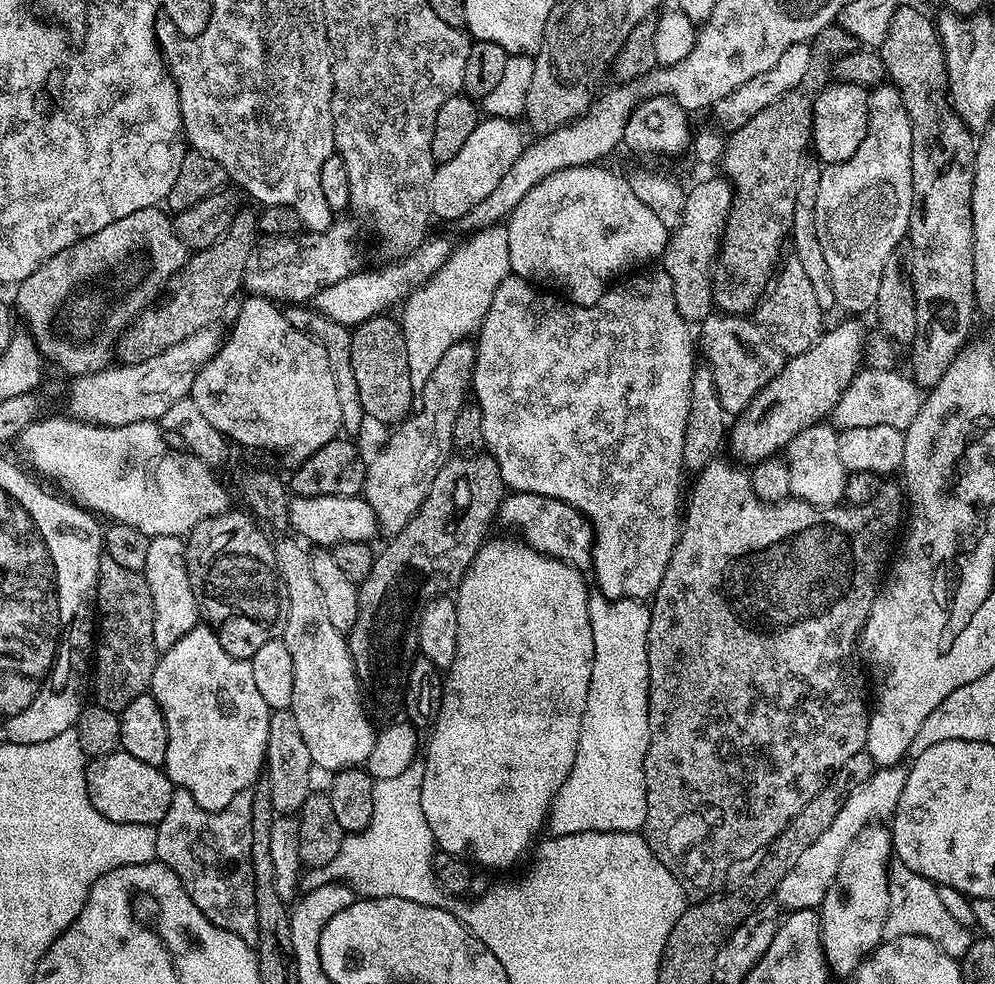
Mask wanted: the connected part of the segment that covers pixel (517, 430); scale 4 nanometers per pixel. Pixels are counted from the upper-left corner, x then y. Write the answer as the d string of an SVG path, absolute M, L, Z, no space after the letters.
M662 270L648 272L645 276L632 276L625 284L617 283L609 287L607 292L602 294L602 298L594 306L583 308L577 304L569 304L567 300L548 290L541 290L537 285L529 284L521 276L509 274L507 278L494 290L494 298L490 302L490 310L486 310L486 318L480 323L476 345L476 365L472 371L472 387L474 402L482 410L482 430L484 431L483 447L489 456L494 457L498 462L498 470L502 476L505 489L512 492L529 492L530 494L542 494L546 498L556 498L570 506L577 508L585 518L592 521L592 566L591 571L596 572L595 587L607 600L640 600L647 601L655 596L658 586L662 582L662 574L666 574L666 566L672 557L672 551L676 545L676 539L680 537L680 525L682 523L682 496L680 491L684 488L684 475L686 469L682 458L682 444L686 442L686 414L690 414L690 386L692 385L692 373L698 367L698 356L694 351L694 332L687 320L678 314L678 302L674 302L674 286L670 282L670 274Z

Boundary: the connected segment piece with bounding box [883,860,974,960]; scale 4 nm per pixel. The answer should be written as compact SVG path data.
M897 860L893 861L889 865L888 870L888 893L890 894L890 902L887 906L886 924L883 926L884 940L912 936L929 937L931 941L946 950L952 957L959 960L963 959L966 950L972 945L974 939L973 933L970 934L967 928L952 914L939 892L941 892L939 887L931 880L923 878L920 874L915 874L914 870L910 870L905 863Z

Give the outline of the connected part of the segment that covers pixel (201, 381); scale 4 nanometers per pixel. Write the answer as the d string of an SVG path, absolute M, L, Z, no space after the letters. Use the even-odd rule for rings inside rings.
M249 295L247 299L244 309L237 314L236 321L232 324L232 333L223 337L220 348L214 356L197 371L190 398L198 405L198 411L209 420L210 426L214 426L214 430L221 432L233 445L245 444L248 448L269 448L272 452L285 452L292 462L305 460L318 450L322 450L326 442L337 439L342 432L342 410L338 407L338 389L334 387L334 374L330 374L330 358L326 358L326 350L322 350L322 346L318 346L318 342L313 340L307 331L300 329L299 332L279 312L281 309L273 301L254 295Z

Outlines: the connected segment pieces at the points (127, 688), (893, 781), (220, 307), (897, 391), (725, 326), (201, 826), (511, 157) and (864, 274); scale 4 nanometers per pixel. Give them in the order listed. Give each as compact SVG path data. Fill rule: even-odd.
M101 555L98 562L94 612L98 617L98 627L94 632L94 671L90 676L90 688L91 691L92 688L96 691L95 703L119 714L126 706L130 706L130 702L134 702L134 698L145 695L151 689L152 675L158 659L154 646L154 598L150 598L150 586L144 573L126 570L119 562L114 562L114 558Z
M880 766L873 776L866 778L866 782L855 784L842 802L838 814L834 814L834 822L830 822L830 826L826 826L826 830L822 830L822 834L818 834L818 838L814 838L814 842L810 842L810 846L802 850L798 862L794 862L790 869L790 874L782 878L774 893L775 903L788 912L807 908L819 909L838 874L842 854L846 854L850 842L854 842L854 838L866 825L891 817L898 806L898 798L902 798L902 786L906 786L907 777L907 767Z
M244 208L240 212L239 209L233 215L228 233L218 238L214 246L189 255L187 264L171 281L167 295L124 329L124 335L120 337L115 351L121 365L142 363L168 350L170 346L177 345L184 338L189 338L196 331L213 327L217 323L215 320L227 310L228 303L236 295L241 295L246 262L258 243L256 217L255 211Z
M865 367L857 372L850 386L838 398L838 406L834 406L830 417L830 424L840 432L858 430L858 426L894 426L906 430L910 422L920 412L922 403L922 389L915 384L911 375L900 373L900 370L887 368L874 370Z
M747 315L707 316L698 328L698 352L703 363L714 374L718 398L725 413L732 418L739 416L746 410L746 406L750 406L753 398L780 373L786 359L784 353L774 347L765 329Z
M176 788L166 818L162 818L155 829L156 860L184 883L194 906L198 906L214 926L230 930L230 934L238 934L238 938L255 945L260 931L252 869L252 792L238 794L226 810L207 812L190 798L187 790Z
M497 116L481 119L480 125L466 138L462 150L450 158L450 162L436 165L436 173L430 182L430 206L432 215L438 221L455 222L462 214L470 214L486 194L494 191L494 186L502 182L506 170L514 166L526 147L526 140L520 137L519 123L503 120Z
M881 82L868 92L868 129L866 130L866 138L862 138L862 146L858 146L858 150L854 154L854 158L850 158L841 164L830 164L819 173L816 182L816 209L814 210L814 222L816 223L816 233L818 234L818 242L822 242L822 254L826 254L826 263L830 268L830 282L833 283L834 298L840 308L844 307L848 314L860 314L856 312L864 312L875 309L876 299L878 298L878 282L882 282L882 266L886 266L886 262L897 251L896 248L901 247L902 241L908 234L908 223L910 222L910 210L912 209L912 167L910 166L910 150L912 149L912 127L910 126L910 118L908 112L902 106L902 98L898 94L898 90L892 87L891 83Z

